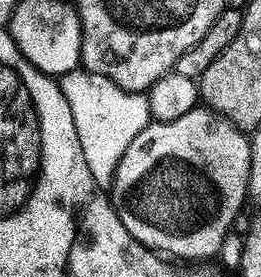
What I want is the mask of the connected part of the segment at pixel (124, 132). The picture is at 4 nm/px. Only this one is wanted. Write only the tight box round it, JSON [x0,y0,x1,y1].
[60,67,152,186]

